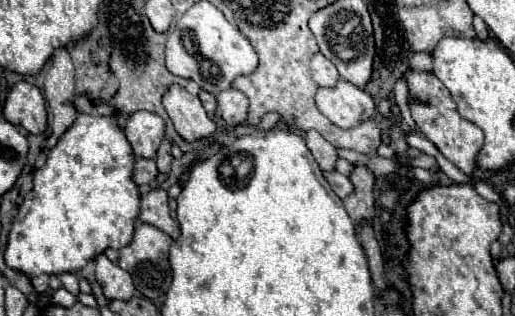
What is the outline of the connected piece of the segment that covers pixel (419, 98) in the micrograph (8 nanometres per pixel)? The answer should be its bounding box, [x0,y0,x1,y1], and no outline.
[403,70,483,176]

